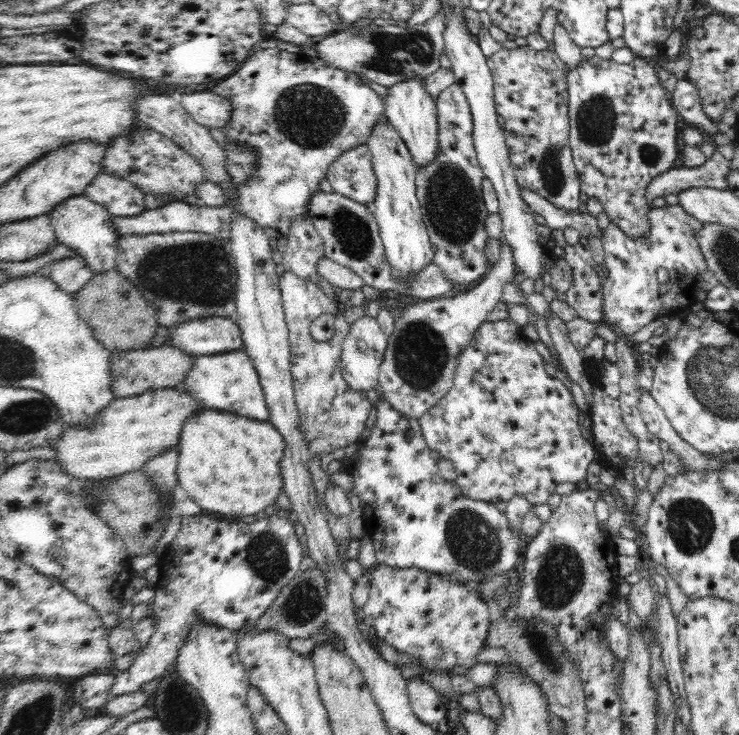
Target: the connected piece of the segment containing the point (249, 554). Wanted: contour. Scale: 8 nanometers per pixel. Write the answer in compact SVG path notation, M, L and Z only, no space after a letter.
M276 505L275 511L266 518L250 524L241 520L224 522L218 518L196 513L181 518L179 531L169 547L160 557L159 581L153 587L154 597L149 603L150 615L155 619L156 630L128 669L116 672L116 682L112 686L110 697L140 689L142 684L158 678L164 671L175 664L178 647L192 628L193 618L198 615L200 621L210 621L223 629L235 633L244 624L257 624L259 616L270 606L273 598L299 572L304 548L296 537L295 514L291 510Z

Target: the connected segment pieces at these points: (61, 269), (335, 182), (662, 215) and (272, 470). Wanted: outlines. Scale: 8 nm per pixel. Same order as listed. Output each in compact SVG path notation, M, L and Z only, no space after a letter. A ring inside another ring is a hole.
M80 255L57 259L47 267L46 271L56 285L60 285L70 294L74 294L95 273Z
M366 144L342 152L328 165L325 177L333 191L363 205L371 205L376 190L376 179Z
M666 204L650 207L645 215L649 220L647 233L632 238L611 220L601 237L605 250L605 259L600 264L603 322L624 335L632 335L652 322L653 312L658 308L667 307L671 313L702 306L696 300L698 289L709 291L719 284L706 268L697 239L698 222L694 222L690 214L677 204ZM624 261L625 265L622 264ZM662 266L669 272L669 280L664 284L656 277L656 271Z
M212 409L196 410L190 418L184 420L177 440L178 458L175 470L177 482L192 498L201 510L218 512L224 516L252 516L266 505L275 504L282 488L278 461L283 453L284 441L280 433L267 421L244 418L238 414L214 411Z

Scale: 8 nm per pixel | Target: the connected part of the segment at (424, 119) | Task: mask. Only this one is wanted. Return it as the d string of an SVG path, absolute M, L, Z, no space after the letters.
M414 75L413 77L399 80L387 88L383 99L385 102L384 115L396 127L400 137L404 139L410 153L413 155L412 157L414 157L416 168L430 162L430 159L436 156L436 150L438 150L437 106L435 105L434 97L426 92L424 79Z

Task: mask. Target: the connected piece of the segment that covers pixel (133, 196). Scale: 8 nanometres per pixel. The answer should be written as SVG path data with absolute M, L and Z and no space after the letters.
M100 172L85 190L92 201L103 206L110 217L131 217L142 214L150 204L131 182Z

